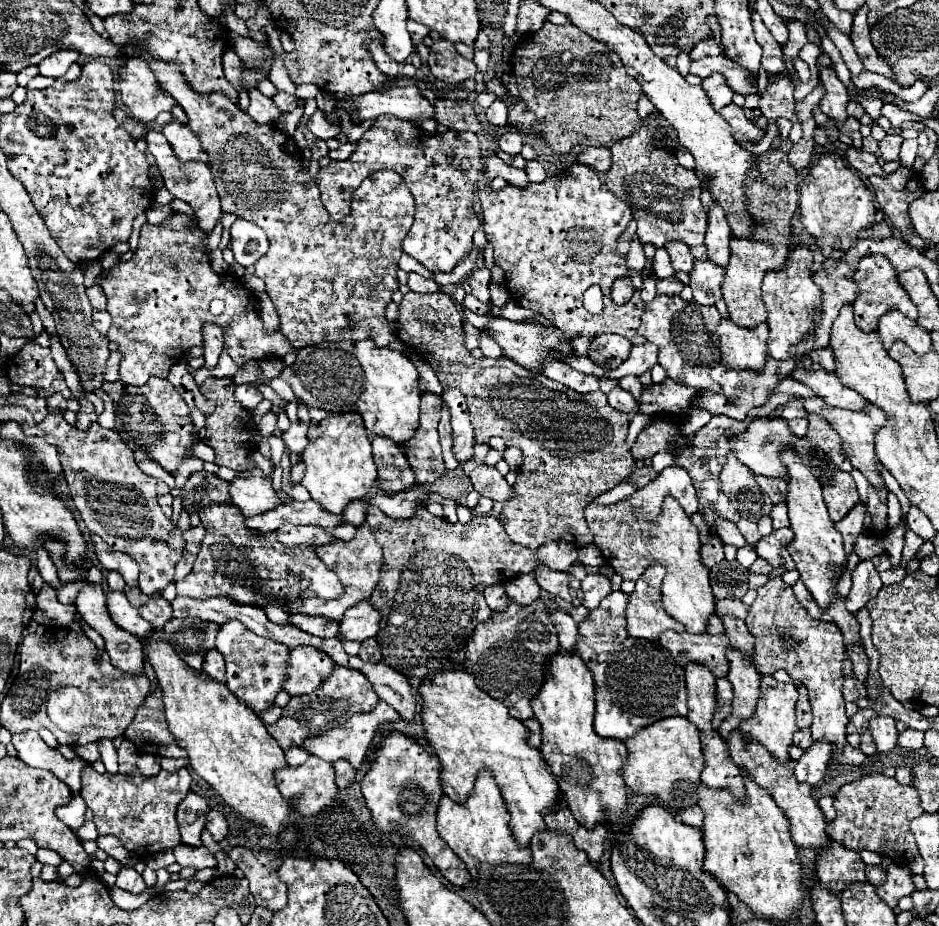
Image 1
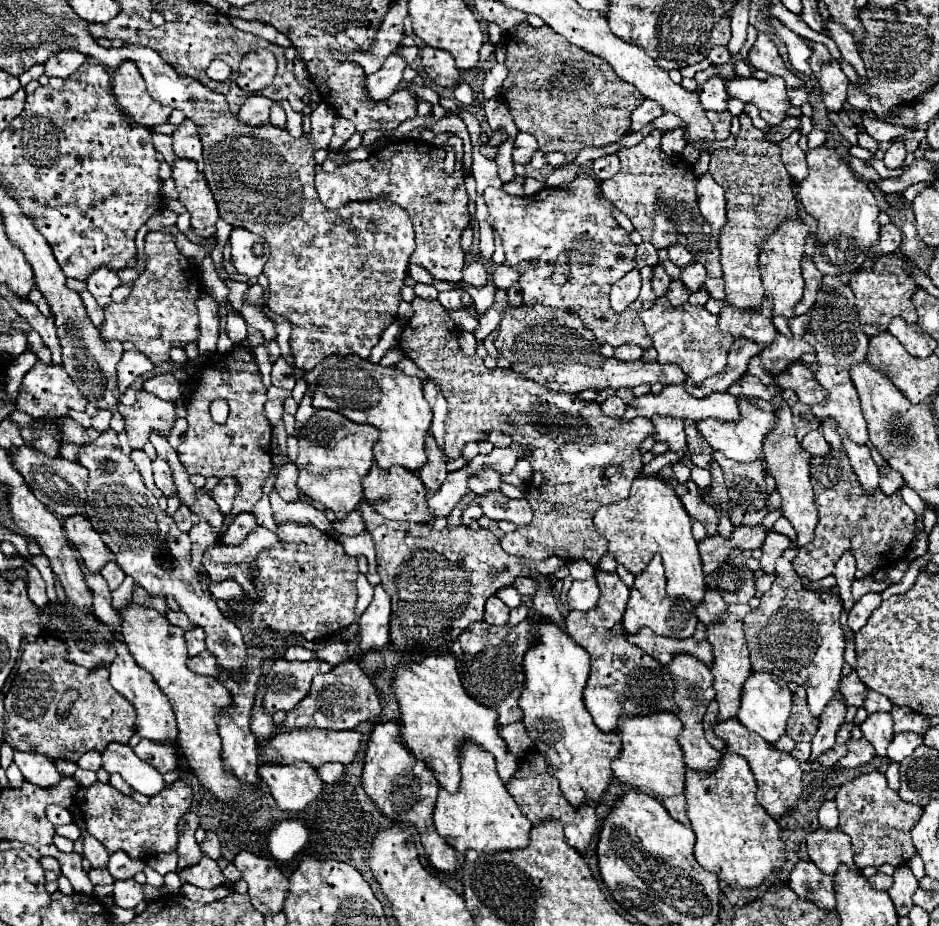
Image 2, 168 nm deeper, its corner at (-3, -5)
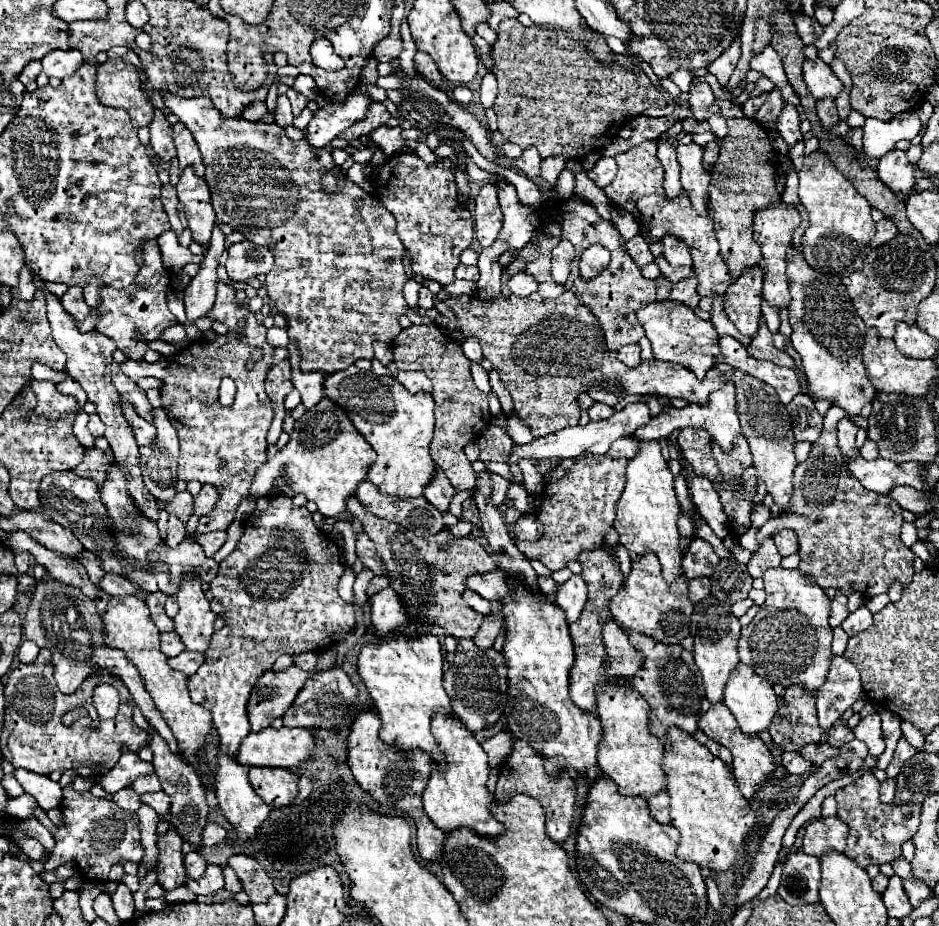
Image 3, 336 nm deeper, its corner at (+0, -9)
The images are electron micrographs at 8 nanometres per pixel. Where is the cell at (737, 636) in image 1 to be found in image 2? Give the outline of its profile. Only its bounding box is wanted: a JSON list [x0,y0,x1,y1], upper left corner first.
[694,591,726,625]

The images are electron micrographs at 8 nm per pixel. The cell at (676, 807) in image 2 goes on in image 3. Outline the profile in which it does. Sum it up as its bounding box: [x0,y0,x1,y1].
[649,791,669,823]

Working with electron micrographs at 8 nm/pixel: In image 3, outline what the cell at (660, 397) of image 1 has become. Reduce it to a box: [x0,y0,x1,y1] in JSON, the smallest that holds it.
[747,317,795,369]

